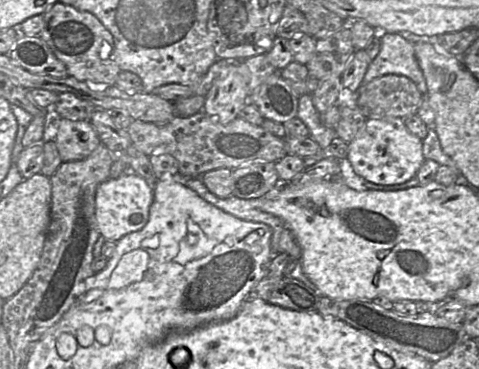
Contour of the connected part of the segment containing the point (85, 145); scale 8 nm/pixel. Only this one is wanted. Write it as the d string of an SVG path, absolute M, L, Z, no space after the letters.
M61 118L54 139L63 162L87 158L100 144L100 138L88 120Z

